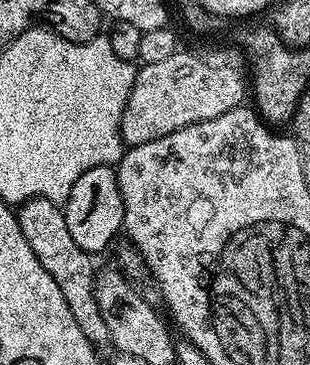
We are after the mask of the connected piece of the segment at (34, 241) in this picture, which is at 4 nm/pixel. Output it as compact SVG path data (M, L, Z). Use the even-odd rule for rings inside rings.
M27 199L17 208L16 214L20 221L20 231L27 238L28 245L32 245L32 253L36 253L36 261L40 261L40 265L48 269L52 281L60 285L60 293L64 293L64 301L68 301L68 309L72 309L72 318L76 325L80 325L84 337L88 337L88 341L95 345L109 344L108 324L104 322L104 313L100 313L100 305L96 305L96 266L90 260L93 259L91 252L80 249L72 233L68 233L65 210L47 199Z

